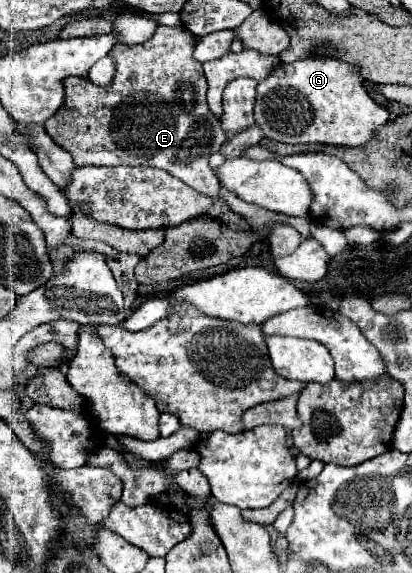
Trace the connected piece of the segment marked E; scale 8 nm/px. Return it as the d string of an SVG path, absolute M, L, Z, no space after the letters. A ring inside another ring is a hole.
M158 25L154 35L140 45L118 43L108 53L116 63L116 75L110 85L102 87L84 77L66 77L64 83L64 105L52 115L44 129L46 133L68 153L72 153L76 165L146 165L164 169L170 175L182 179L194 191L204 193L212 199L208 217L224 219L230 205L220 197L220 183L208 165L212 153L220 151L226 141L226 133L220 121L206 105L206 77L202 63L194 59L196 37L184 27Z

